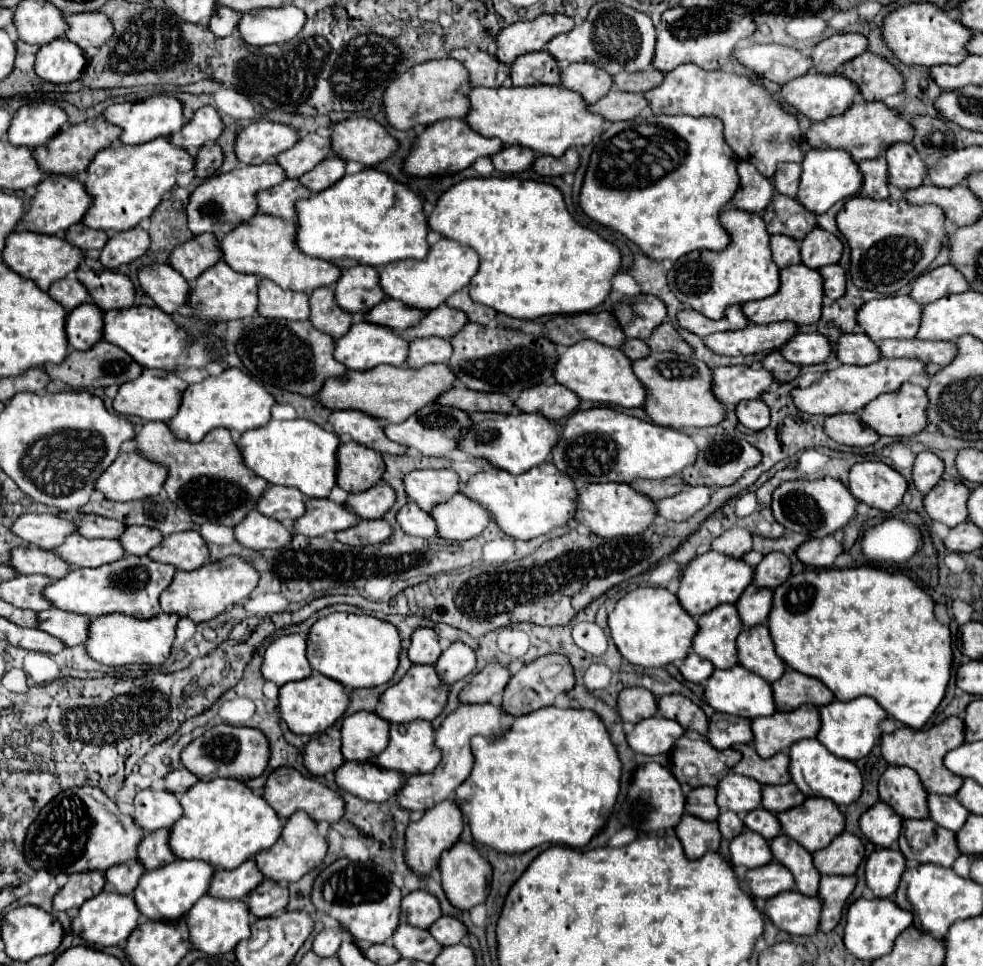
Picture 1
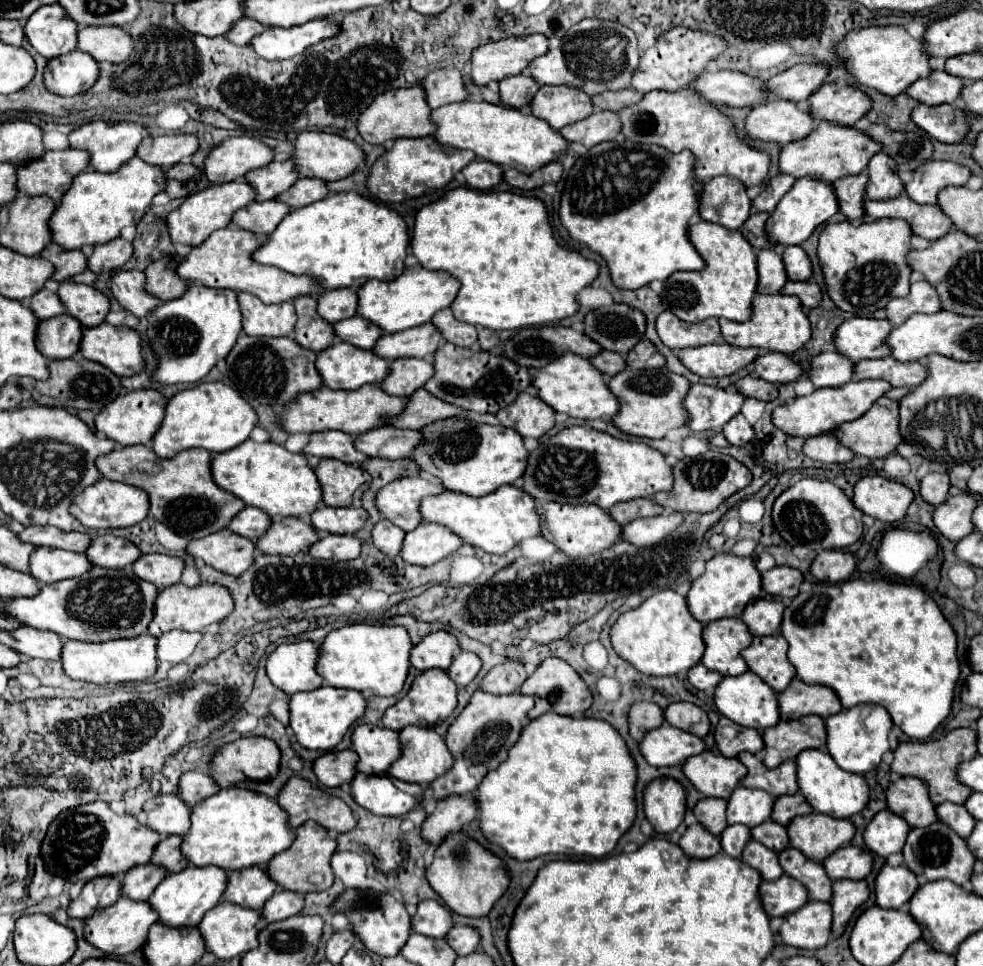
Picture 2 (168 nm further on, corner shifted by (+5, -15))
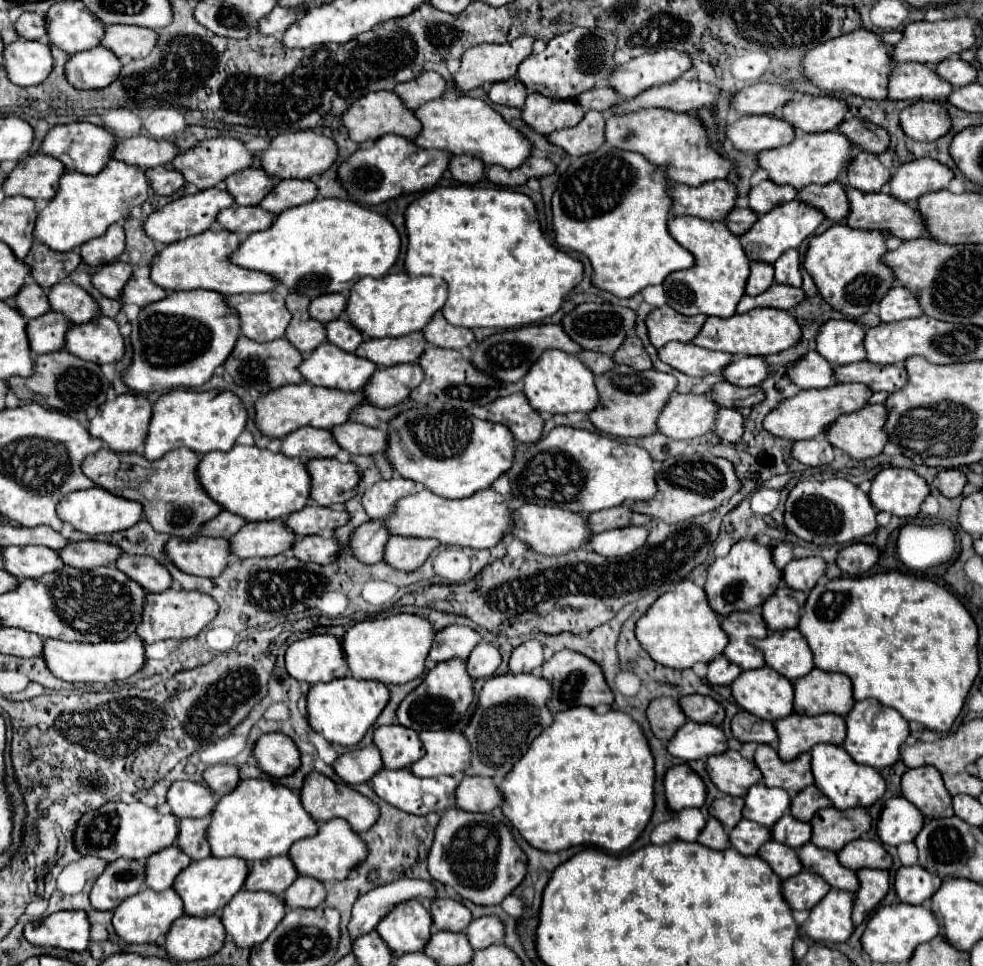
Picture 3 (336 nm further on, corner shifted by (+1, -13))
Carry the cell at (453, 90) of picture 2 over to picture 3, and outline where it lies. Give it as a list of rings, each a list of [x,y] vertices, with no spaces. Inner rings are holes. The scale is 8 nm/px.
[[[423,72],[421,76],[401,84],[401,86],[395,86],[395,92],[401,96],[405,106],[417,110],[425,102],[441,98],[445,88],[447,88],[447,82],[445,82],[445,78],[441,74],[437,74],[437,72]]]

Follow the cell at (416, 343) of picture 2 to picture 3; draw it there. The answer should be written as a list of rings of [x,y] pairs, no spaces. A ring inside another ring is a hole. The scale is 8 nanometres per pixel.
[[[423,332],[409,334],[405,338],[367,338],[355,352],[361,358],[373,360],[377,366],[393,366],[401,362],[417,362],[425,352],[427,340]]]

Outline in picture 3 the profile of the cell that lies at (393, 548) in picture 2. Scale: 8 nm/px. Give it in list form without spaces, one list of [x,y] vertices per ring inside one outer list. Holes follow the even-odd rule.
[[[369,520],[361,524],[351,536],[353,554],[365,564],[381,562],[385,544],[389,538],[391,538],[391,532],[387,530],[387,526],[381,520]]]

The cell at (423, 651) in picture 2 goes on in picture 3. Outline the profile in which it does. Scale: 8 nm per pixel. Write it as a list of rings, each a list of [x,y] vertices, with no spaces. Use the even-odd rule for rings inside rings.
[[[447,626],[435,632],[429,660],[433,662],[445,662],[451,658],[467,660],[467,656],[479,642],[481,642],[481,636],[469,626]]]

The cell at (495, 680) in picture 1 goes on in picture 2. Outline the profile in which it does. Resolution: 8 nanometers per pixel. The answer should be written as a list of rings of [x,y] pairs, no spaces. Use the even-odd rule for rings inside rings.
[[[505,660],[483,678],[479,688],[491,694],[515,694],[521,690],[525,680],[525,664],[521,660]]]

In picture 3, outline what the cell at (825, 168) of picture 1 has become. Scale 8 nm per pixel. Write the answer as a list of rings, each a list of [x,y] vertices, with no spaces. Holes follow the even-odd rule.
[[[799,198],[791,200],[791,202],[783,202],[779,206],[775,206],[771,212],[759,216],[757,220],[757,226],[753,226],[753,230],[749,230],[747,234],[743,234],[739,240],[741,240],[741,246],[745,250],[745,254],[749,256],[749,260],[761,260],[761,262],[769,262],[773,264],[785,250],[789,248],[797,248],[807,236],[813,234],[813,230],[825,220],[825,214],[807,204],[807,202],[801,202]]]

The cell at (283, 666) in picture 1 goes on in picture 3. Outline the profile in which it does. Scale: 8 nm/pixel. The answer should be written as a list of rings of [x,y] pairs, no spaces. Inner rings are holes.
[[[327,634],[293,642],[285,652],[285,668],[291,678],[307,684],[349,676],[339,638]]]

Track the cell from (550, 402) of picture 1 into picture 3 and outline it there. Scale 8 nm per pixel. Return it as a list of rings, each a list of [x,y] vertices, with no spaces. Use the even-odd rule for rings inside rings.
[[[523,392],[497,398],[497,402],[489,406],[489,420],[505,424],[513,432],[515,440],[525,444],[537,442],[545,424],[541,414],[529,404]]]

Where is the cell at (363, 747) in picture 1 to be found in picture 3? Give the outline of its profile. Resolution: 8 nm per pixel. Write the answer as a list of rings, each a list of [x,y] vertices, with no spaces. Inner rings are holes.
[[[399,724],[379,726],[373,732],[373,744],[381,752],[381,760],[383,760],[385,770],[407,768],[417,758],[425,756],[425,748],[421,746],[417,732],[403,728]]]

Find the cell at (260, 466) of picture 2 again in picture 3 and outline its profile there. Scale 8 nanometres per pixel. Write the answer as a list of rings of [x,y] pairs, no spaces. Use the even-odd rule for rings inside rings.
[[[237,444],[229,452],[209,452],[201,458],[197,476],[215,502],[249,522],[287,518],[291,512],[305,508],[311,494],[311,476],[299,458],[257,446]]]

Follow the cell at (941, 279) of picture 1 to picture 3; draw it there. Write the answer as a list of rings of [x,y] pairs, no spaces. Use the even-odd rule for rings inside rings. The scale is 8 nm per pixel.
[[[895,284],[893,290],[879,304],[879,318],[883,322],[895,322],[905,318],[917,318],[923,314],[919,298],[905,286]]]

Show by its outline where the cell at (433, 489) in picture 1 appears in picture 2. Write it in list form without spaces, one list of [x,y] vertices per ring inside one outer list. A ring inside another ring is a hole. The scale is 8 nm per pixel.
[[[421,476],[399,478],[383,486],[375,494],[375,506],[385,520],[393,522],[405,532],[411,532],[421,522],[421,514],[417,510],[421,498],[435,496],[441,492],[443,492],[441,484],[431,484]]]

